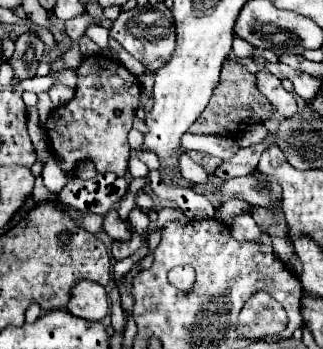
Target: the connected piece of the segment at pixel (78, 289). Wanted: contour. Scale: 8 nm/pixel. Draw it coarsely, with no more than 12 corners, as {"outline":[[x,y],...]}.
{"outline":[[73,285],[67,311],[87,321],[109,313],[105,289]]}

